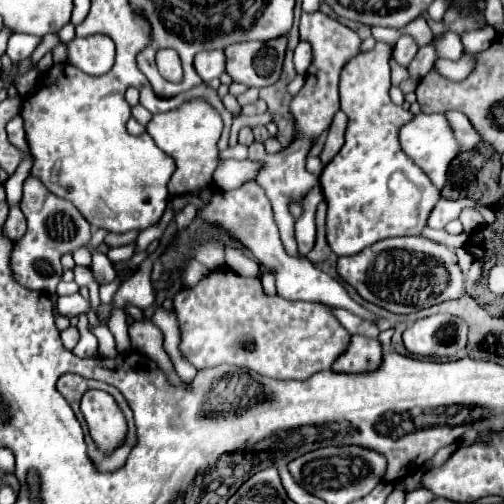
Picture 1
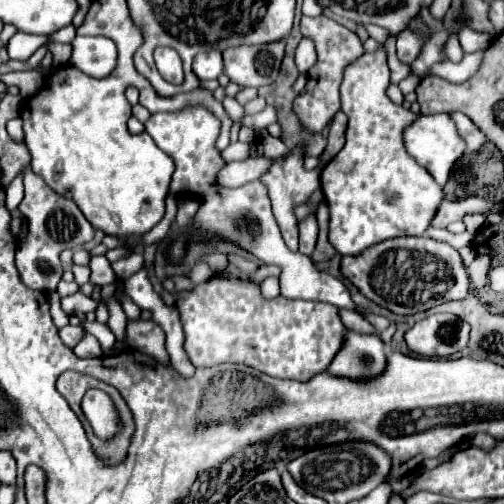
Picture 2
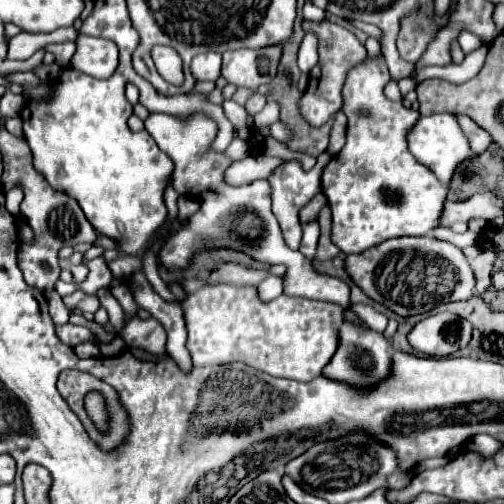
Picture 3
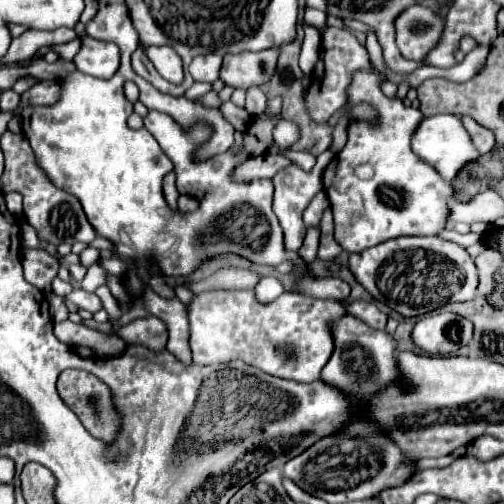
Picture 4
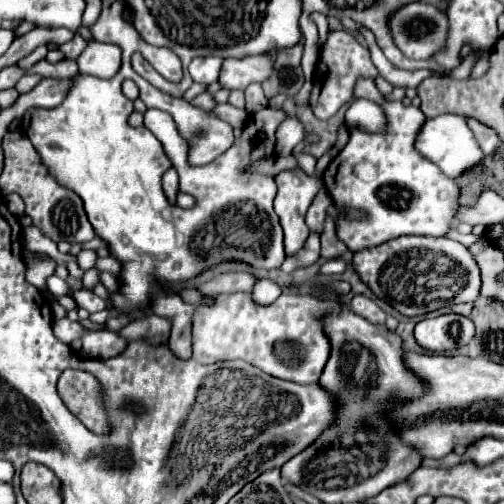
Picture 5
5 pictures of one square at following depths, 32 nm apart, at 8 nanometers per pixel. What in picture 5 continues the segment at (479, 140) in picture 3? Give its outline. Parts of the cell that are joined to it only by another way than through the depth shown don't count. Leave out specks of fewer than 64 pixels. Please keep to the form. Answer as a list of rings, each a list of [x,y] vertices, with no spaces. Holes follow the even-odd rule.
[[[468,118],[468,126],[476,132],[476,138],[480,140],[480,148],[482,148],[484,154],[492,154],[500,146],[500,138],[498,138],[494,128],[484,126],[484,124],[480,124],[474,118]]]

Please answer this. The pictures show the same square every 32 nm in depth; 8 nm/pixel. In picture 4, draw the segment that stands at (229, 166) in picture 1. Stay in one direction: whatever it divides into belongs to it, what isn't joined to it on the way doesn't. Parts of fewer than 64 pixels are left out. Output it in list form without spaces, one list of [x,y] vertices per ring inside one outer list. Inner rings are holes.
[[[260,156],[260,158],[252,158],[252,160],[246,160],[244,164],[240,164],[240,168],[236,168],[236,178],[238,180],[250,180],[250,178],[272,178],[280,168],[286,168],[290,166],[292,160],[284,158],[284,156]]]

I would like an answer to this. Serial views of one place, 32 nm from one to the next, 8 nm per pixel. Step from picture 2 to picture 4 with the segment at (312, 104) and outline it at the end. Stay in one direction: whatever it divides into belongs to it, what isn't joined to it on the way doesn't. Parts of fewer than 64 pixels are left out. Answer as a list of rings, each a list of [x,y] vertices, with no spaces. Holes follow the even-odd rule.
[[[326,26],[322,32],[320,62],[324,64],[324,76],[322,80],[316,80],[316,84],[310,86],[304,102],[306,102],[310,116],[316,122],[326,122],[332,114],[336,114],[348,102],[348,86],[352,82],[352,76],[358,70],[372,70],[372,64],[368,58],[368,50],[356,40],[356,36],[350,30],[332,28],[332,26]]]

